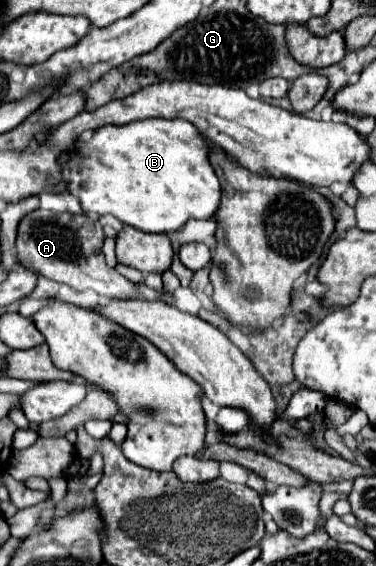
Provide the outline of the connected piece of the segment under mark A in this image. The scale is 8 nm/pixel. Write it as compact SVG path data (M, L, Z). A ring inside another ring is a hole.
M34 209L24 215L18 225L16 249L20 265L38 271L38 275L48 277L58 283L66 283L78 291L92 289L106 297L130 299L144 297L152 299L156 293L146 285L134 285L124 279L118 271L110 269L102 253L104 231L96 215L72 215L72 213L54 213L46 209Z

